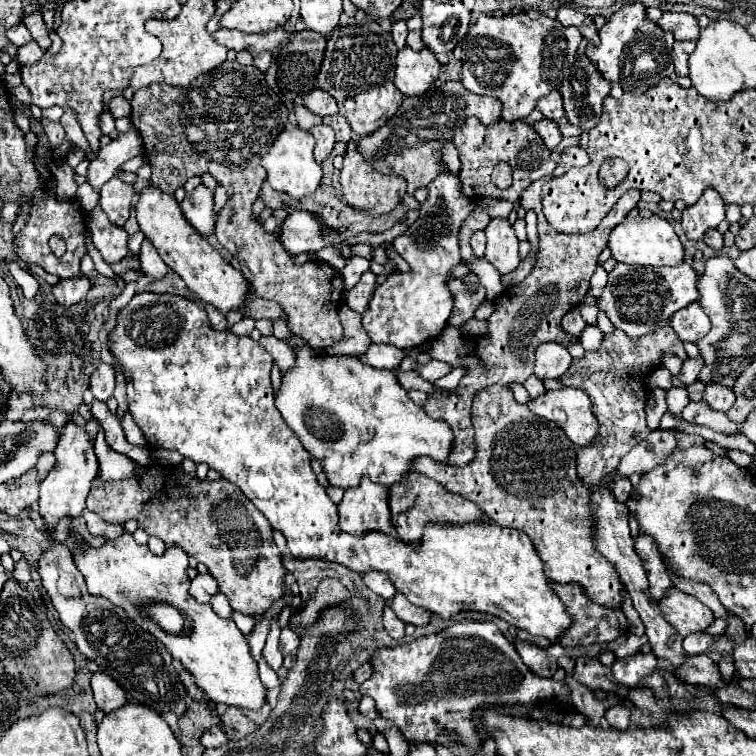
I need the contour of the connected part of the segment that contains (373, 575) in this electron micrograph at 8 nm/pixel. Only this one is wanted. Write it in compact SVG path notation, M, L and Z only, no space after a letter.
M370 571L364 575L364 583L370 591L374 591L376 595L380 595L384 599L394 599L394 595L396 595L396 587L390 583L390 579L384 573Z

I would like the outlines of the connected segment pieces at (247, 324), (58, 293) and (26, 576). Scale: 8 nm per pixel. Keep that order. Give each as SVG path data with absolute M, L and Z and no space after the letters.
M243 317L230 331L238 336L249 336L255 328L255 321L250 317Z
M80 275L80 277L72 277L72 279L60 279L54 287L52 287L52 295L56 297L56 301L60 305L76 305L78 301L82 301L86 297L90 289L90 281L88 277Z
M24 557L16 563L16 567L12 571L12 577L16 581L20 581L20 583L28 583L30 581L30 565L28 565L28 561Z

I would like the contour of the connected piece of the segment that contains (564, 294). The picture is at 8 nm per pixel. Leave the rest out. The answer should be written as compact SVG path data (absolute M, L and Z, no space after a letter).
M543 178L531 183L520 197L520 205L526 205L526 209L532 207L538 215L538 253L530 275L520 285L502 291L502 295L494 301L494 313L488 319L488 333L484 337L464 341L460 337L460 331L456 331L454 327L446 327L442 335L432 343L430 355L434 359L452 363L454 367L464 365L468 369L466 377L460 381L456 391L452 391L450 395L448 393L432 395L424 405L426 415L448 423L454 433L454 447L450 449L450 459L448 459L450 465L466 465L468 461L474 459L474 429L470 421L470 407L474 393L496 383L498 385L508 385L512 381L524 383L534 371L536 345L544 341L556 341L566 345L568 341L572 341L570 337L564 335L560 321L572 307L576 307L584 299L590 287L590 277L596 269L596 259L606 247L612 227L618 225L626 217L626 213L632 207L636 207L636 203L640 201L640 191L626 191L622 199L618 199L616 207L610 209L610 213L602 219L602 223L594 231L586 235L564 235L554 231L542 215L543 184Z

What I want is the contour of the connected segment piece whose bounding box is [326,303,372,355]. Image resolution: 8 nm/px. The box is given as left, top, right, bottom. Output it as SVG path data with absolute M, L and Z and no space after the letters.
M346 303L340 305L340 321L344 327L344 337L342 343L328 347L326 351L332 355L360 355L366 353L368 345L372 343L370 337L366 337L366 331L362 327L362 315L352 311Z

